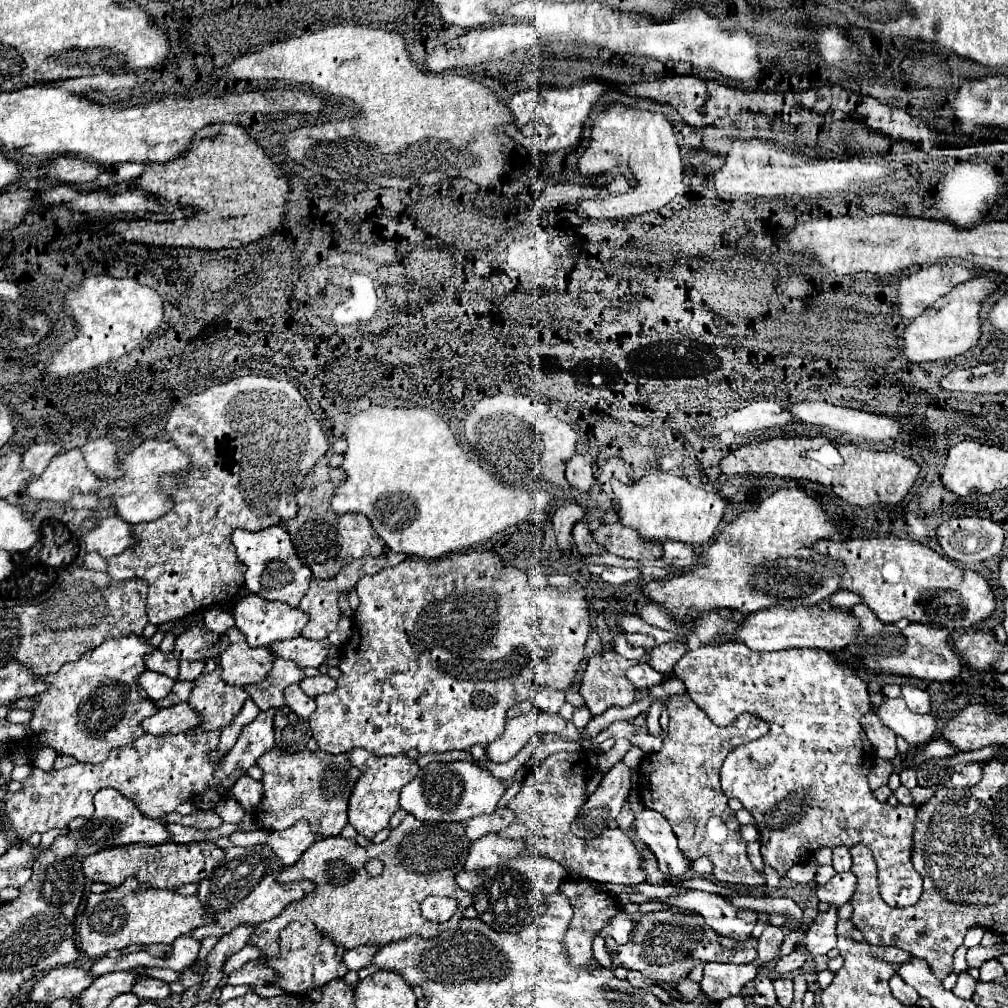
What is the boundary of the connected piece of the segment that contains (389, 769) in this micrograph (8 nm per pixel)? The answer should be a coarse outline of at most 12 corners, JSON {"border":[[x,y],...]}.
{"border":[[407,754],[371,756],[349,798],[349,824],[371,840],[401,808],[399,792],[417,776]]}

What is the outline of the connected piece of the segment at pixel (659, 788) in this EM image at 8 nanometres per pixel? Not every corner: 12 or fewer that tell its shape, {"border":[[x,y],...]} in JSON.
{"border":[[671,696],[669,734],[639,764],[641,802],[689,860],[729,884],[765,884],[719,784],[727,754],[767,734],[715,726]]}

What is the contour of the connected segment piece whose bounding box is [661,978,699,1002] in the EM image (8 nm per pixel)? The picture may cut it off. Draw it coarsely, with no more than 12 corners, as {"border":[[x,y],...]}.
{"border":[[683,980],[677,986],[661,984],[663,988],[677,988],[683,1002],[691,1002],[699,994],[699,984]]}

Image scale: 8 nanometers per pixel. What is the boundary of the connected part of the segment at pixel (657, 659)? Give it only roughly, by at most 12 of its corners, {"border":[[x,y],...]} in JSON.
{"border":[[665,642],[651,650],[649,664],[671,674],[687,652],[681,642]]}

